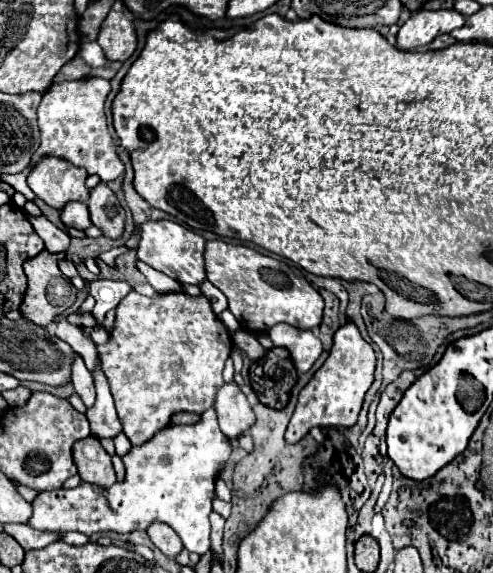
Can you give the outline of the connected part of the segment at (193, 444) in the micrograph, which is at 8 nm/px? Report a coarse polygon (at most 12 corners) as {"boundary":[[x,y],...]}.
{"boundary":[[214,407],[122,457],[123,483],[43,491],[39,531],[167,523],[209,551],[219,467]]}

